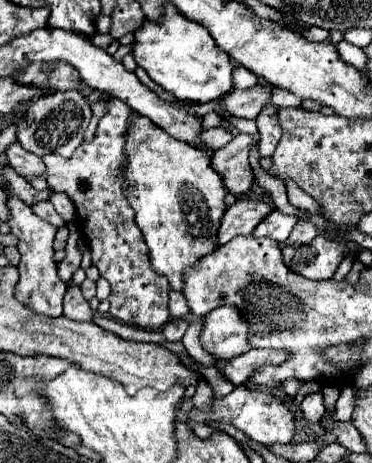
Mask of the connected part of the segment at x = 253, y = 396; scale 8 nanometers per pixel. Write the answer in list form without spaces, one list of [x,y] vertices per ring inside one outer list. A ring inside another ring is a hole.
[[[245,385],[235,387],[229,395],[221,397],[219,401],[215,401],[209,411],[193,409],[189,413],[189,419],[195,421],[195,423],[229,423],[235,429],[243,431],[251,441],[261,443],[265,447],[273,445],[273,443],[289,443],[291,437],[293,437],[293,431],[295,431],[293,411],[287,405],[283,405],[271,393],[253,391],[253,389],[245,387]]]

